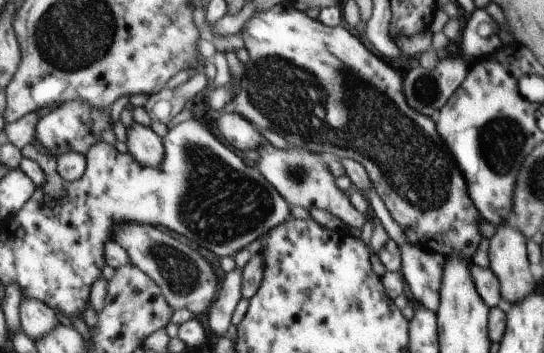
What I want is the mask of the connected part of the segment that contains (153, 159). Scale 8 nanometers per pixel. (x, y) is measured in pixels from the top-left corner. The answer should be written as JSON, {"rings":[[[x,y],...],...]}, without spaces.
{"rings":[[[134,122],[126,129],[126,146],[144,167],[156,167],[165,158],[164,139],[148,126]]]}

